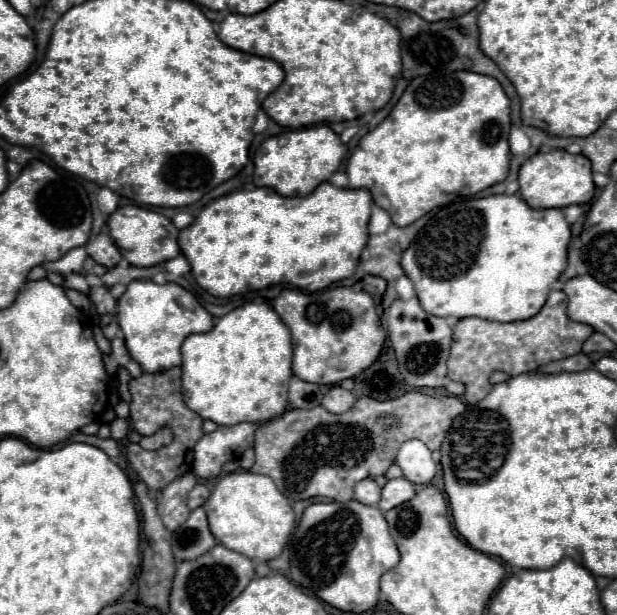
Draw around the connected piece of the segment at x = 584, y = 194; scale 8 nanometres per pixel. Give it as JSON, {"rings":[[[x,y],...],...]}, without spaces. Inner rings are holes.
{"rings":[[[561,149],[549,153],[537,153],[529,157],[519,169],[519,193],[533,209],[563,209],[569,205],[585,205],[595,195],[591,177],[591,161],[585,155],[571,155]]]}

